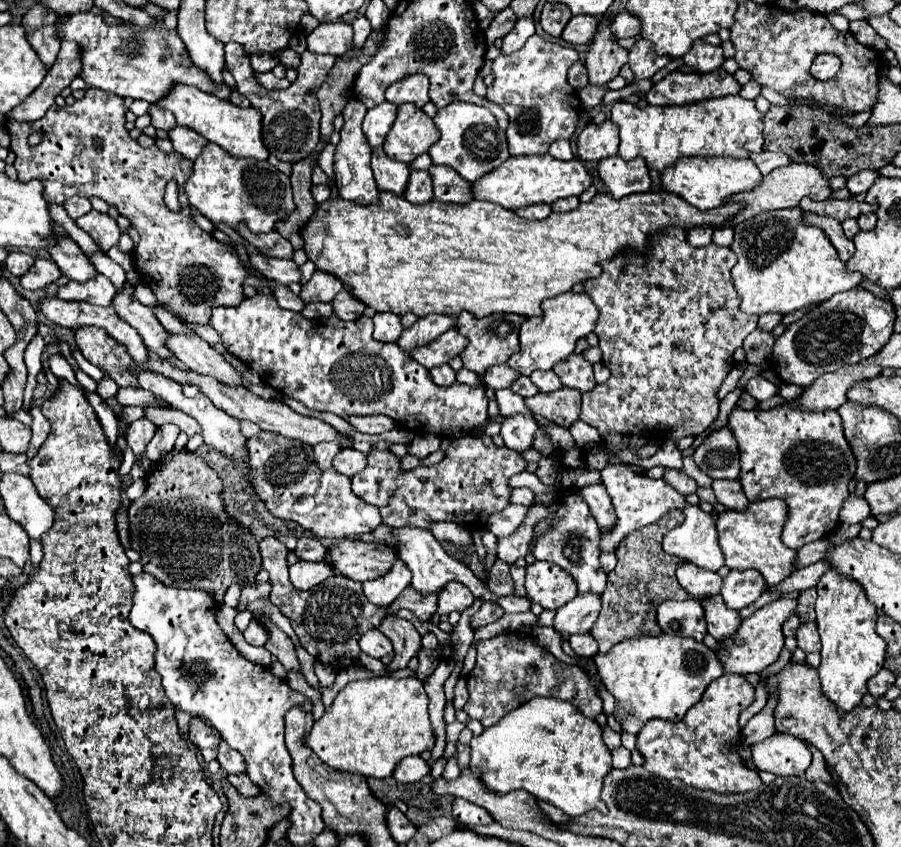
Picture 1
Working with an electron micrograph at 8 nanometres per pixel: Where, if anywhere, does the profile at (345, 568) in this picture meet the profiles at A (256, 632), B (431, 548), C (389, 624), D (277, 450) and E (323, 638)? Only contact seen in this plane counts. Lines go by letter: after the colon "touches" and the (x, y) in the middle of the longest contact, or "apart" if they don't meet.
A: apart
B: touches (394, 550)
C: apart
D: touches (346, 538)
E: touches (349, 578)

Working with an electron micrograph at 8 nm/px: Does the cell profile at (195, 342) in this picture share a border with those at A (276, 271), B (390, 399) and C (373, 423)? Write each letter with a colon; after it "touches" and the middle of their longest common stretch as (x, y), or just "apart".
A: apart
B: touches (256, 372)
C: apart

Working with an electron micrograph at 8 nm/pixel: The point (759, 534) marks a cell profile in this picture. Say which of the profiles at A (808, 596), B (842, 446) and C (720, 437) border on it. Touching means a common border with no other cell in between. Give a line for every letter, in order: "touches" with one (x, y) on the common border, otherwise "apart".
A: apart
B: touches (783, 521)
C: apart

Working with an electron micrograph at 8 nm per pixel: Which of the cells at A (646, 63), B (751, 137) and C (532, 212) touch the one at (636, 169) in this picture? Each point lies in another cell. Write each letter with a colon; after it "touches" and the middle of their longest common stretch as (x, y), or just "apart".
A: apart
B: touches (634, 158)
C: apart

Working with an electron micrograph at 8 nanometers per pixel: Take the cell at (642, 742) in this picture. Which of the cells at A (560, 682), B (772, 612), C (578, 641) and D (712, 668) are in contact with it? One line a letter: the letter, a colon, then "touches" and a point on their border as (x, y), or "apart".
A: apart
B: touches (734, 674)
C: apart
D: touches (685, 713)

